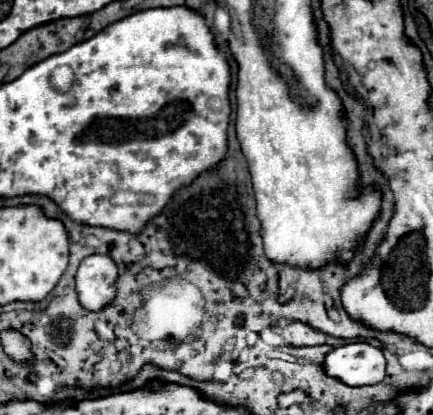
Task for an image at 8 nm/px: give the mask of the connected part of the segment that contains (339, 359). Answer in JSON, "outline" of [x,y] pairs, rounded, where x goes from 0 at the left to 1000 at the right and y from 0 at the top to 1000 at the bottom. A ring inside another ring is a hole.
{"outline":[[[806,827],[755,851],[746,899],[806,933],[866,928],[889,908],[889,860],[852,827]]]}

